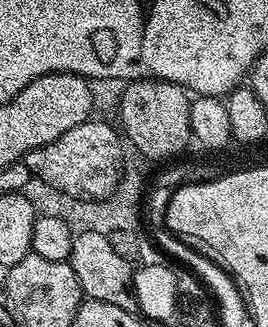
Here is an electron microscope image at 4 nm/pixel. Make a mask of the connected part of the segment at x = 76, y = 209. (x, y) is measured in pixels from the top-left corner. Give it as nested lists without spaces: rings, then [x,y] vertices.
[[[126,143],[122,147],[122,178],[114,189],[114,194],[105,201],[75,201],[73,197],[49,195],[50,197],[33,198],[34,208],[41,215],[53,215],[56,219],[64,219],[64,223],[73,225],[79,233],[96,231],[110,234],[112,231],[132,231],[136,228],[134,220],[138,217],[138,196],[146,185],[146,158],[136,151],[136,147]]]

